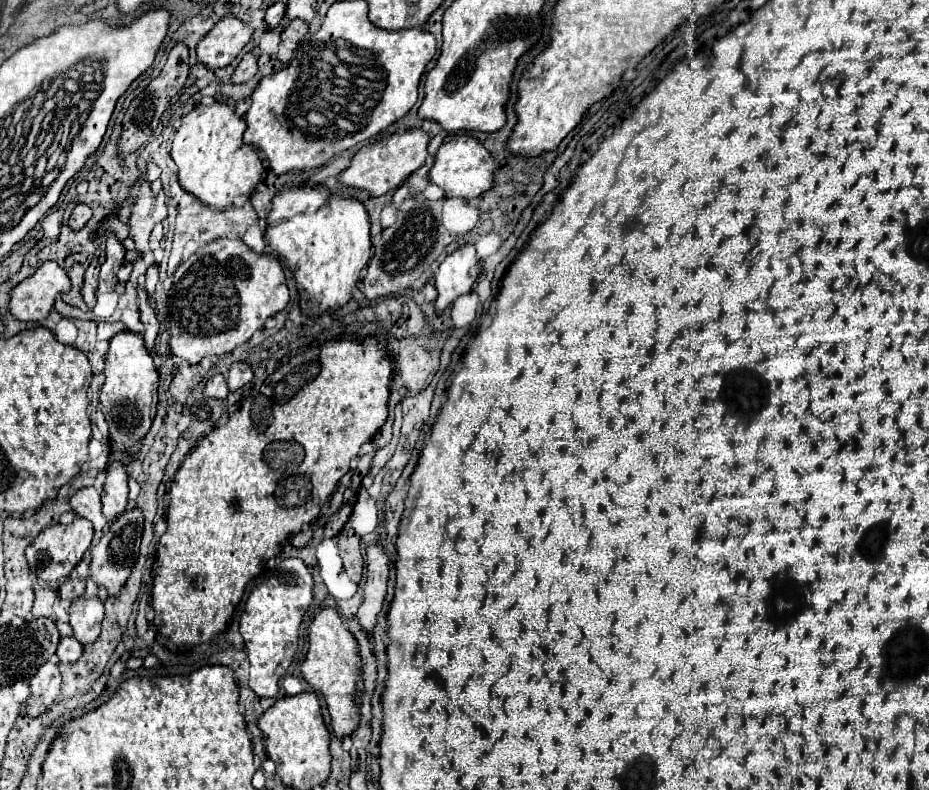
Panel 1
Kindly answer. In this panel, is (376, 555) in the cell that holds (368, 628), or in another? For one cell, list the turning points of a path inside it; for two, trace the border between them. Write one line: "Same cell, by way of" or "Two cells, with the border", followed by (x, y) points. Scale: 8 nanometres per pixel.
Same cell, by way of (371, 591)

